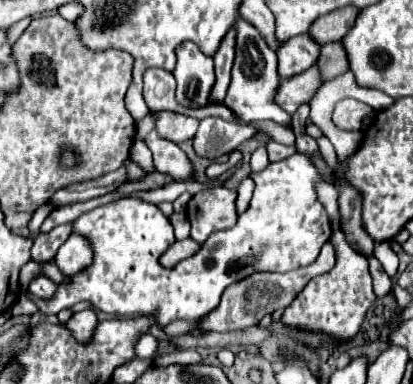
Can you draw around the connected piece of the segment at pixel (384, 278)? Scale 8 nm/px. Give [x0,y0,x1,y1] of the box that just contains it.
[369,258,391,298]

